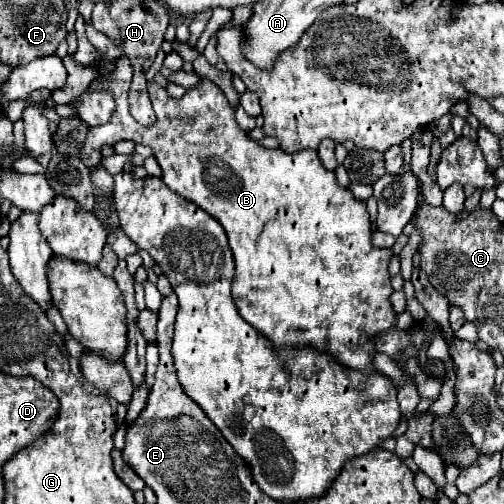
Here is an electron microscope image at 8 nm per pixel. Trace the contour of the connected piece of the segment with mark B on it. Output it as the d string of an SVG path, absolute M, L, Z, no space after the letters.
M121 55L119 59L115 61L115 71L107 77L99 77L91 83L91 89L109 89L113 95L115 95L115 101L117 101L117 111L113 113L111 121L101 125L101 127L91 127L89 135L87 135L87 141L81 149L81 159L83 163L91 169L95 167L99 161L101 161L101 147L103 145L115 145L117 141L123 141L123 139L131 139L135 143L143 143L143 145L149 145L153 149L153 155L157 159L157 163L161 165L163 169L163 181L165 185L179 193L181 197L193 201L195 205L199 205L201 209L205 209L211 217L215 217L225 233L227 233L227 239L229 239L229 247L233 251L233 257L235 257L235 279L233 279L233 287L231 287L231 295L233 295L233 301L239 309L239 315L249 323L253 325L263 337L267 337L275 347L311 347L319 353L327 353L331 355L333 359L339 359L347 369L355 369L355 371L367 371L367 373L375 373L375 367L373 367L373 359L377 355L377 349L375 349L375 343L377 343L377 335L379 333L385 333L389 329L395 327L395 319L397 319L397 313L389 301L391 293L393 293L393 287L391 287L391 281L389 281L389 261L393 259L393 251L391 249L375 249L373 243L371 243L371 221L369 221L369 213L365 209L365 203L357 201L349 189L341 187L335 179L335 173L333 171L325 171L325 167L321 165L321 159L317 155L315 149L305 149L305 151L297 151L297 153L285 153L281 149L265 149L261 147L257 141L251 141L247 137L247 133L243 129L239 129L237 121L235 121L235 109L227 103L227 97L225 93L221 91L219 85L215 85L213 81L209 81L207 77L201 77L199 85L195 85L193 89L187 89L185 95L181 99L171 99L163 87L159 87L157 83L149 83L149 97L153 101L153 109L155 109L155 115L157 115L157 121L151 125L151 127L145 127L141 123L137 123L131 113L129 113L129 103L127 103L127 93L129 93L129 83L132 80L132 67L129 65L129 59L127 55Z

